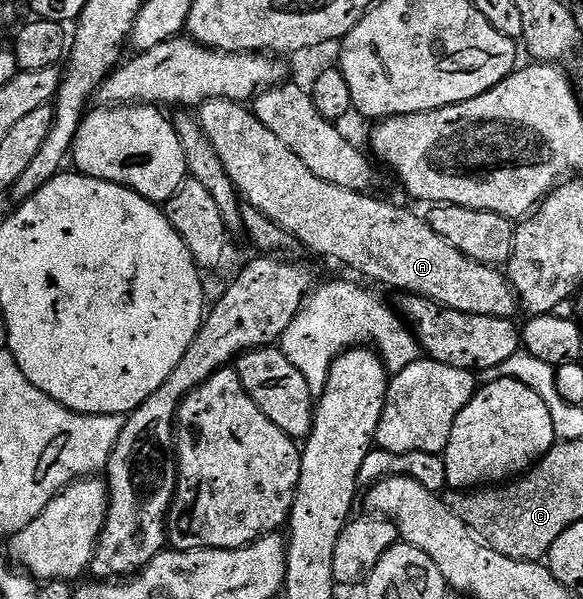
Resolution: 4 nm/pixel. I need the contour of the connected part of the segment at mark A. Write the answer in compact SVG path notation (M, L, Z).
M214 98L199 107L196 117L245 203L287 230L294 237L295 243L302 245L303 242L312 253L335 258L348 269L355 270L358 274L367 274L372 281L379 282L382 286L406 290L402 292L407 295L419 294L421 298L430 298L441 306L469 314L509 319L515 317L514 287L499 267L486 266L452 248L452 244L448 244L444 236L436 236L436 232L432 232L425 217L418 215L417 218L412 211L405 210L402 206L393 206L390 202L369 198L369 193L357 194L348 188L328 184L328 180L320 180L320 176L312 176L312 172L304 168L300 156L296 156L292 148L286 147L273 132L264 128L264 124L260 124L253 109L240 102L229 102L226 98Z

